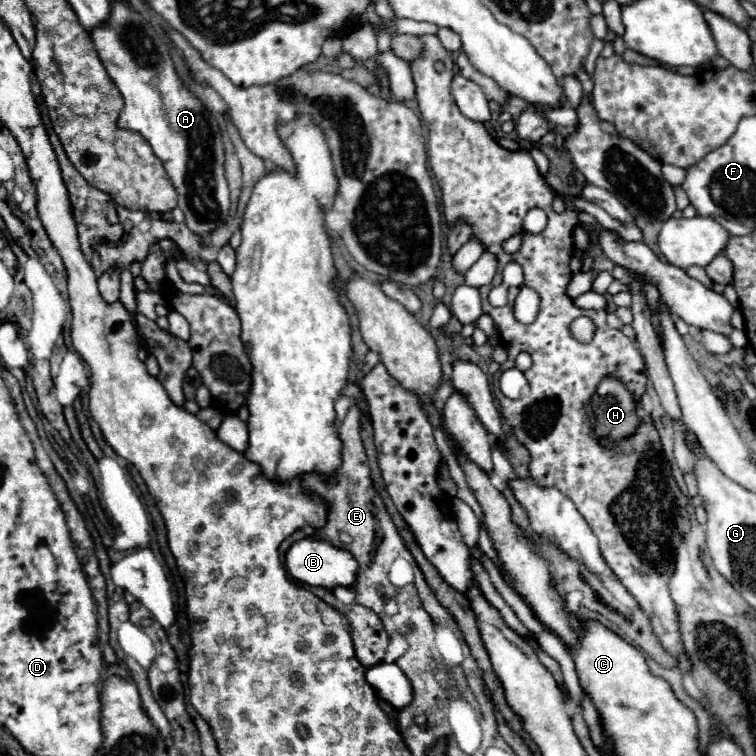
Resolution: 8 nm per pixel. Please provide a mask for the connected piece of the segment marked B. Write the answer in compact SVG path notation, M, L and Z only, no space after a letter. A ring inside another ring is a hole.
M306 537L306 539L292 543L292 547L286 551L286 569L296 581L334 589L338 585L342 585L342 587L352 585L356 581L358 565L348 551L342 551L342 549L338 549L326 541L314 539L314 537Z

